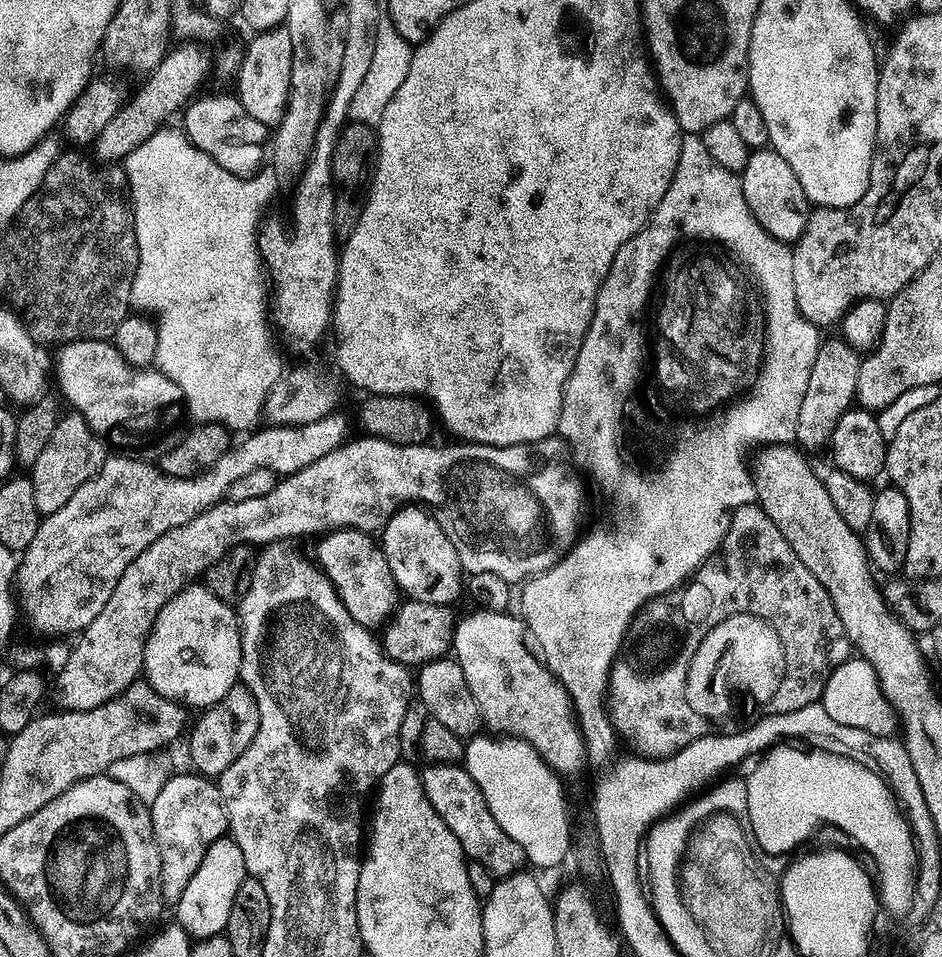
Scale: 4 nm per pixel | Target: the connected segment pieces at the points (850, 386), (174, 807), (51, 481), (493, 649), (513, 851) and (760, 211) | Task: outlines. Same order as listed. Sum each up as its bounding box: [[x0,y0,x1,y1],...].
[[798,338,861,450],[150,775,228,888],[30,411,105,514],[451,610,586,778],[420,764,525,878],[738,146,810,241]]

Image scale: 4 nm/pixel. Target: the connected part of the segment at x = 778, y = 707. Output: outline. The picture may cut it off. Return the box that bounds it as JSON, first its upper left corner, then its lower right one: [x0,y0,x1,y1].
[606,502,854,760]

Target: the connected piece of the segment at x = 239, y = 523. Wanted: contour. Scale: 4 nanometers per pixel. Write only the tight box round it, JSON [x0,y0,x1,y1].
[50,434,584,712]

